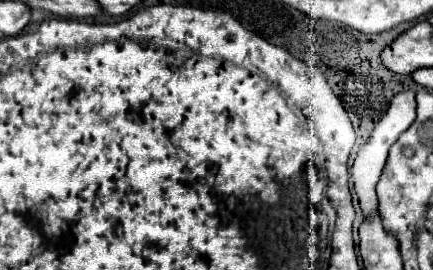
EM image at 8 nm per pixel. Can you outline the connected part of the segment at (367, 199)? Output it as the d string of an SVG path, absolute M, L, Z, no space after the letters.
M402 90L400 94L396 94L386 110L386 114L382 116L382 120L374 126L370 138L366 140L364 146L360 146L358 156L354 160L354 168L352 168L352 176L354 176L354 190L358 194L358 202L360 208L364 212L364 216L374 216L374 212L378 210L378 198L376 198L376 182L382 174L382 168L386 164L388 158L388 150L390 146L398 140L398 136L408 130L412 126L412 122L416 120L416 100L414 100L414 92L412 90Z

